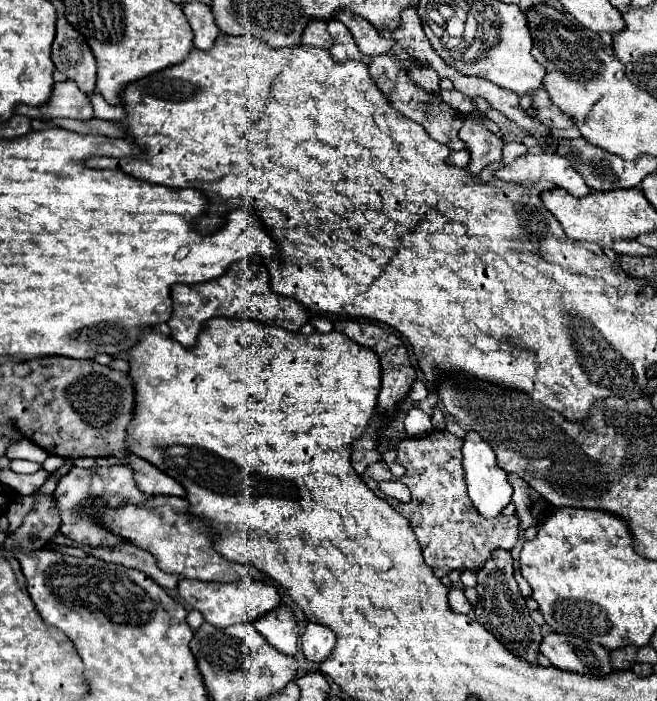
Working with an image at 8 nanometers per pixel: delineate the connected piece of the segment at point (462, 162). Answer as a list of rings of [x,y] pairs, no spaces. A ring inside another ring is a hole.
[[[462,149],[462,151],[452,151],[450,157],[448,157],[448,163],[450,163],[450,165],[456,165],[456,167],[466,167],[468,161],[470,161],[470,153],[468,153],[466,149]]]

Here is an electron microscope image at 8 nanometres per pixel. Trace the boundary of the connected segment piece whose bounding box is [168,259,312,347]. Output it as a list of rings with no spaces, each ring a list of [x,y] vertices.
[[[252,259],[252,265],[234,265],[230,269],[230,275],[222,275],[204,283],[172,285],[170,297],[172,317],[168,319],[168,327],[172,331],[172,337],[184,347],[192,347],[196,343],[202,323],[212,317],[252,319],[264,325],[278,325],[288,331],[300,331],[300,327],[312,317],[312,313],[300,301],[278,295],[270,289],[268,271],[260,265],[258,259]]]

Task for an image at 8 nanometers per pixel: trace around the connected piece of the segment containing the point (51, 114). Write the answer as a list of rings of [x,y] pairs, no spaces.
[[[60,81],[54,83],[50,99],[38,107],[40,117],[54,119],[54,117],[68,117],[68,119],[92,119],[92,105],[86,93],[76,89],[74,81]]]

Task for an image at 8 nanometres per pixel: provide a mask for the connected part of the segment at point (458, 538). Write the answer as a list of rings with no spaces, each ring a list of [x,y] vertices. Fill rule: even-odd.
[[[432,431],[426,437],[406,437],[398,447],[398,457],[396,457],[396,463],[400,463],[406,469],[402,477],[394,477],[384,461],[370,465],[362,473],[364,483],[410,521],[410,527],[422,549],[424,563],[434,571],[436,577],[444,577],[452,569],[478,571],[490,559],[494,549],[510,551],[520,537],[518,519],[514,515],[484,519],[480,517],[480,513],[476,513],[466,491],[464,467],[462,467],[462,443],[464,443],[462,439],[454,437],[448,431]],[[384,479],[408,485],[408,489],[412,491],[412,501],[398,503],[394,499],[388,499],[378,489],[378,483]]]

